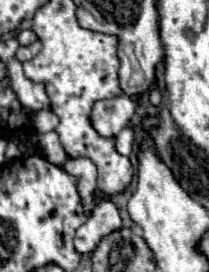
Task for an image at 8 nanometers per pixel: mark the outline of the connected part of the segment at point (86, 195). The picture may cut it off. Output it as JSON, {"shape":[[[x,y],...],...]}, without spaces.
{"shape":[[[71,158],[61,166],[67,174],[77,178],[77,190],[81,196],[81,206],[83,212],[89,216],[95,208],[95,194],[97,194],[97,170],[95,164],[89,158]]]}

